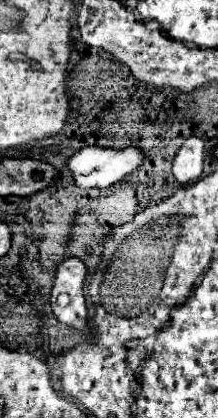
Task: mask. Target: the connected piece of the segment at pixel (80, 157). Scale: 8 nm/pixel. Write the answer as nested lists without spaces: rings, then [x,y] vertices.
[[[83,147],[69,159],[69,171],[79,187],[111,187],[125,175],[137,171],[145,163],[139,147]]]

